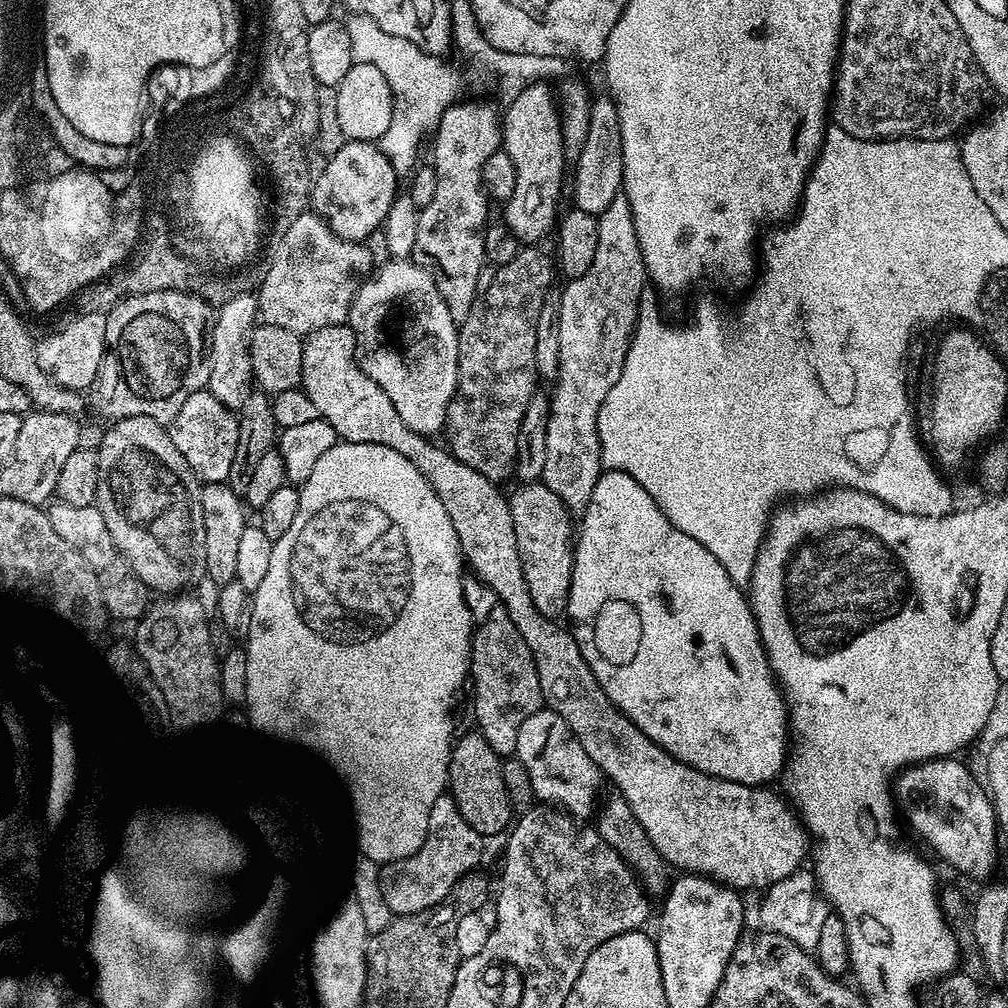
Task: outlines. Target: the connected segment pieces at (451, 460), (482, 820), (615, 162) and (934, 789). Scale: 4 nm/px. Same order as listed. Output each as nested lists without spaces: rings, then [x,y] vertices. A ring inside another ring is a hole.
[[[347,323],[326,326],[317,332],[308,333],[304,340],[301,383],[304,392],[310,398],[310,402],[314,402],[314,406],[318,406],[320,418],[328,421],[329,424],[333,426],[337,437],[339,437],[341,441],[366,442],[367,444],[377,444],[378,446],[390,446],[390,450],[398,450],[398,454],[410,458],[410,462],[414,462],[414,466],[418,466],[420,473],[430,482],[434,494],[438,494],[438,498],[442,498],[442,506],[446,506],[446,514],[450,514],[450,522],[454,522],[454,530],[458,534],[458,542],[460,543],[460,552],[464,555],[471,575],[486,586],[490,586],[490,590],[494,590],[497,601],[502,605],[502,610],[508,615],[510,622],[514,622],[514,626],[518,626],[518,634],[522,634],[526,646],[530,646],[530,654],[534,658],[534,666],[538,670],[538,682],[542,686],[544,704],[551,708],[552,711],[557,712],[562,718],[562,722],[566,722],[566,726],[570,726],[574,738],[578,738],[578,742],[582,742],[582,750],[586,750],[586,754],[590,754],[590,758],[600,767],[601,773],[603,773],[607,779],[608,776],[612,779],[612,784],[616,787],[613,789],[615,789],[619,795],[623,796],[625,802],[630,806],[630,810],[634,810],[634,818],[638,818],[638,822],[642,822],[642,830],[646,830],[646,834],[650,834],[650,842],[654,842],[654,846],[658,850],[660,857],[663,858],[665,865],[671,866],[673,869],[675,869],[674,867],[680,868],[676,870],[684,874],[707,876],[737,890],[745,890],[744,888],[760,888],[759,890],[764,890],[767,889],[768,885],[774,882],[782,882],[782,878],[801,871],[803,864],[800,863],[802,863],[807,856],[809,859],[810,856],[810,848],[808,852],[808,843],[810,843],[808,829],[804,827],[797,809],[793,807],[781,793],[780,797],[778,793],[771,792],[773,789],[768,786],[757,786],[754,784],[743,784],[742,782],[723,780],[717,776],[711,776],[705,772],[694,770],[688,764],[683,764],[682,761],[675,760],[672,755],[665,752],[660,745],[655,744],[650,738],[646,738],[646,734],[642,734],[642,730],[638,730],[638,726],[631,724],[631,722],[616,709],[614,702],[610,702],[610,698],[602,690],[598,678],[594,678],[594,674],[590,670],[586,658],[582,658],[582,650],[578,646],[576,637],[572,635],[567,627],[563,628],[560,622],[557,622],[553,617],[542,614],[542,610],[538,610],[538,606],[534,606],[534,602],[530,598],[530,590],[526,587],[526,574],[522,574],[522,558],[518,558],[518,538],[514,538],[514,518],[510,518],[510,506],[508,505],[505,493],[500,493],[501,485],[497,483],[497,481],[478,474],[478,470],[466,466],[466,462],[458,462],[458,458],[453,456],[447,447],[440,445],[439,448],[438,445],[432,444],[436,442],[433,442],[429,437],[410,430],[410,426],[402,420],[402,414],[398,414],[398,410],[394,408],[394,402],[390,402],[390,398],[386,396],[386,390],[382,390],[382,386],[380,386],[378,382],[374,382],[374,378],[370,378],[367,373],[364,372],[361,361],[358,359],[358,336]]]
[[[471,731],[461,739],[459,737],[453,745],[451,762],[448,763],[448,790],[463,820],[470,823],[481,837],[489,838],[511,825],[514,809],[503,780],[502,758],[479,731]]]
[[[597,95],[592,102],[592,110],[590,112],[590,130],[586,134],[586,142],[582,148],[582,154],[579,159],[574,162],[576,168],[576,181],[571,181],[570,192],[572,188],[572,204],[578,210],[582,210],[586,214],[599,217],[600,213],[606,210],[606,206],[610,206],[610,202],[614,202],[614,198],[621,195],[624,186],[624,163],[622,162],[622,130],[618,122],[618,110],[613,102],[611,95]]]
[[[941,758],[938,760],[928,760],[925,764],[913,764],[911,768],[903,769],[894,780],[894,796],[902,809],[902,816],[908,819],[908,824],[953,868],[956,872],[961,872],[964,876],[969,876],[972,880],[987,881],[992,871],[996,868],[996,840],[998,841],[998,825],[996,822],[996,808],[992,804],[992,797],[986,791],[985,785],[976,781],[976,776],[960,761],[960,758]]]

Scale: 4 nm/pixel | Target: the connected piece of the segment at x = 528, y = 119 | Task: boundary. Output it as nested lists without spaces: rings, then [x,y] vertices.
[[[533,82],[507,101],[508,113],[502,116],[502,148],[514,162],[516,182],[514,194],[503,205],[503,221],[510,231],[525,245],[536,246],[540,239],[551,233],[558,224],[556,207],[560,204],[560,191],[565,191],[564,138],[560,125],[558,96],[548,82]]]

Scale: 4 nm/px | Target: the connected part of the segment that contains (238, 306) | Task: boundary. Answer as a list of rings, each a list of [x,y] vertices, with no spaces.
[[[251,291],[238,294],[225,304],[219,305],[210,328],[210,374],[207,391],[218,398],[227,408],[238,410],[254,391],[252,374],[252,329],[258,323],[258,300]]]

